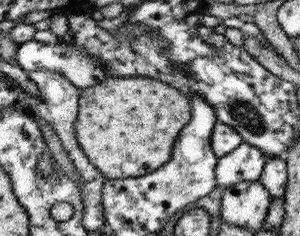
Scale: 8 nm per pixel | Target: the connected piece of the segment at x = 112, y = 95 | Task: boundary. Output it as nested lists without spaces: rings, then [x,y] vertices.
[[[110,77],[80,92],[75,138],[83,154],[108,179],[141,177],[171,159],[173,141],[191,119],[192,105],[177,89],[147,77]]]

